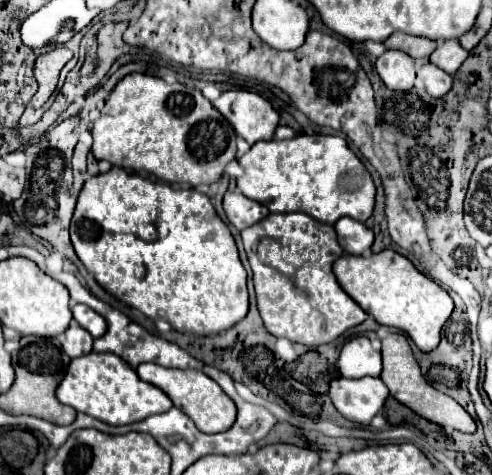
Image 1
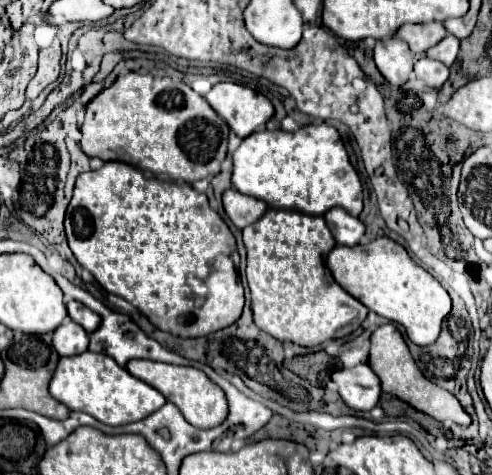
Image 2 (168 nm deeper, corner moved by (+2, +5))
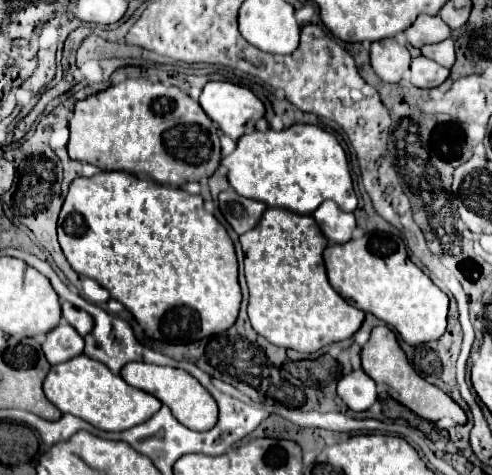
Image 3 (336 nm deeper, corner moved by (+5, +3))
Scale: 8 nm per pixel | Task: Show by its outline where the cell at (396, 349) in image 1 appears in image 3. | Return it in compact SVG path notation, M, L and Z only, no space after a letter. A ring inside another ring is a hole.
M377 326L371 332L369 342L363 346L361 350L361 362L363 362L363 370L367 372L367 376L371 376L379 386L387 386L387 392L391 398L395 398L397 402L401 402L403 406L407 406L409 410L413 410L417 416L429 420L429 422L437 422L445 416L453 418L457 424L465 424L467 416L465 412L459 408L457 402L453 402L443 390L435 388L433 384L427 384L409 364L407 356L403 354L403 350L397 344L395 334L387 328L387 326Z

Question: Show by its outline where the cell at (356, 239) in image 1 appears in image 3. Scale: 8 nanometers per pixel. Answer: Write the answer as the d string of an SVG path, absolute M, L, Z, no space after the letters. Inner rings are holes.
M323 202L313 212L313 218L317 220L321 232L327 236L331 244L345 244L351 240L351 234L355 230L355 216L339 210L335 202Z

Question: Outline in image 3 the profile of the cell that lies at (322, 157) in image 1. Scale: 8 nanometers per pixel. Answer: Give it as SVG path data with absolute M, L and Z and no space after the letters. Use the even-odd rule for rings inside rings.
M295 124L287 130L251 132L243 134L233 154L221 160L227 166L229 184L245 198L265 202L291 210L295 214L313 214L319 204L333 200L343 212L357 208L357 194L353 190L345 150L337 138L313 124Z

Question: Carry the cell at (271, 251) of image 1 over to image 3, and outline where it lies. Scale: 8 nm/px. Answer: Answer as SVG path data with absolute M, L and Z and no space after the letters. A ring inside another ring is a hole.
M267 208L259 224L239 236L239 242L245 252L245 278L249 286L247 314L257 334L275 346L315 352L327 344L347 340L359 330L365 312L349 306L331 288L321 256L327 248L327 238L321 236L313 216Z

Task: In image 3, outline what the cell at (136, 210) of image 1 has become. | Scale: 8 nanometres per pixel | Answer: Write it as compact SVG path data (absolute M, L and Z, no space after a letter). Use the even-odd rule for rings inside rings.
M99 172L91 178L81 176L81 178L75 178L69 186L69 194L65 198L65 204L63 204L63 210L61 210L61 216L59 216L57 234L59 234L59 244L63 248L63 254L69 260L71 268L79 276L93 278L103 288L107 288L111 298L121 302L135 316L135 320L145 330L145 334L155 338L155 340L163 340L163 342L171 342L171 344L187 344L187 342L195 342L195 340L201 340L201 338L211 336L211 334L219 334L219 332L231 328L231 324L237 320L239 304L241 304L241 288L239 288L239 282L237 282L235 248L233 248L233 242L231 242L227 230L223 228L223 224L203 208L203 198L201 196L193 196L193 194L181 190L181 188L161 186L153 180L141 180L137 176L123 174L123 172Z

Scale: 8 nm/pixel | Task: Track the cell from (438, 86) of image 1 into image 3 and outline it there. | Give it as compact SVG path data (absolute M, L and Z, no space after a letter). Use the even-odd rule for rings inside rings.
M419 56L419 58L413 58L411 62L411 82L419 88L435 88L439 84L443 84L449 76L449 70L439 66L437 62L425 58L425 56Z

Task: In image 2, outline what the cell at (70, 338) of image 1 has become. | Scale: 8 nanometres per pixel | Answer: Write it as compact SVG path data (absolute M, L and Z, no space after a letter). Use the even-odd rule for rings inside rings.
M64 320L52 334L52 344L60 356L74 356L88 350L88 334L72 320Z

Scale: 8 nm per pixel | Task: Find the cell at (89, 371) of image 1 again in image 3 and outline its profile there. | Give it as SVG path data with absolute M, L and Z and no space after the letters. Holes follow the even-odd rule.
M85 354L75 356L67 362L55 364L43 384L45 396L65 414L73 414L83 418L85 422L93 424L101 430L121 432L127 428L133 428L145 420L149 420L163 404L139 388L129 386L121 376L113 374L103 362L93 360Z

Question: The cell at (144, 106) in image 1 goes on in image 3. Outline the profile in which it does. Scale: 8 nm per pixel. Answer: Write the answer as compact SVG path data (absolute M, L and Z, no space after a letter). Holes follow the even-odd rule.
M127 78L107 90L93 94L75 104L69 122L71 138L67 144L73 160L89 162L101 170L121 170L131 174L149 174L161 184L187 184L193 180L209 178L221 162L221 146L213 120L203 112L199 102L189 98L181 88L151 82L145 78Z

